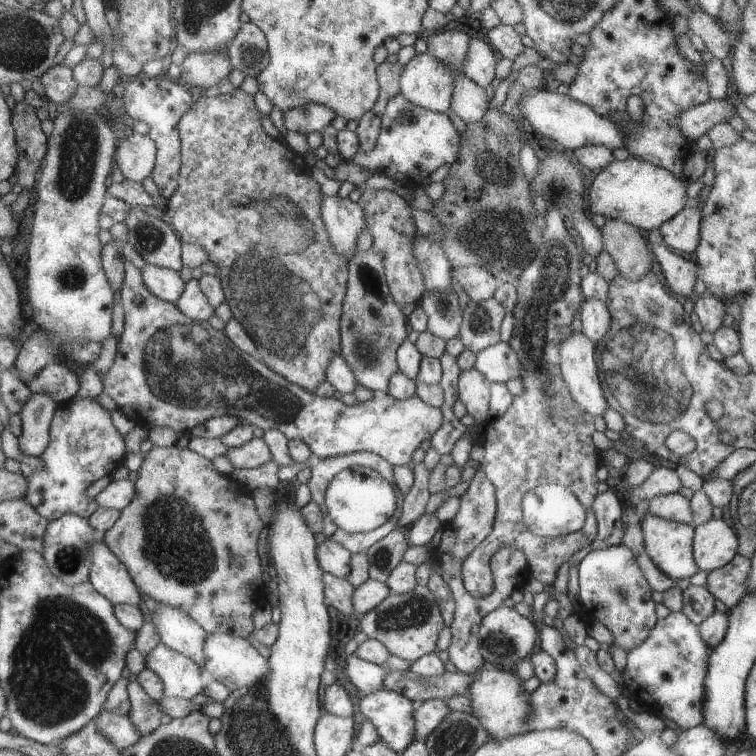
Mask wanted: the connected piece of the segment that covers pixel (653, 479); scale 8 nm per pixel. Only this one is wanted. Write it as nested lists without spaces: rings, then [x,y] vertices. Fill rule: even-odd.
[[[666,467],[654,468],[641,486],[628,486],[629,496],[627,498],[636,503],[643,498],[648,500],[660,494],[677,493],[679,488],[681,488],[681,483],[675,470]]]

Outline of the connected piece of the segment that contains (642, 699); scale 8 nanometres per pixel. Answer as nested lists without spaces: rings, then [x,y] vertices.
[[[669,613],[663,619],[657,619],[647,638],[633,650],[626,652],[625,668],[620,670],[623,688],[629,698],[635,700],[647,713],[671,720],[683,730],[693,728],[701,723],[701,706],[705,698],[703,680],[707,674],[707,658],[712,649],[701,640],[698,625],[689,622],[683,613]]]

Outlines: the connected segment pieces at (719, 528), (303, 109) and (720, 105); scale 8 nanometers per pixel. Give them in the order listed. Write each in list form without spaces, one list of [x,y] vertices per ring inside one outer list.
[[[709,519],[694,526],[692,554],[697,568],[711,572],[725,566],[736,554],[737,537],[721,519]]]
[[[308,101],[302,106],[281,111],[289,136],[305,138],[309,132],[321,132],[336,114],[322,104]]]
[[[709,99],[703,104],[689,106],[677,114],[677,128],[685,140],[695,141],[705,134],[709,128],[722,122],[727,123],[727,118],[736,114],[736,106],[727,99]]]

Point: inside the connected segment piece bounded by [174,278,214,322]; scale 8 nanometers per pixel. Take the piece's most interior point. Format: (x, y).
(192, 303)

